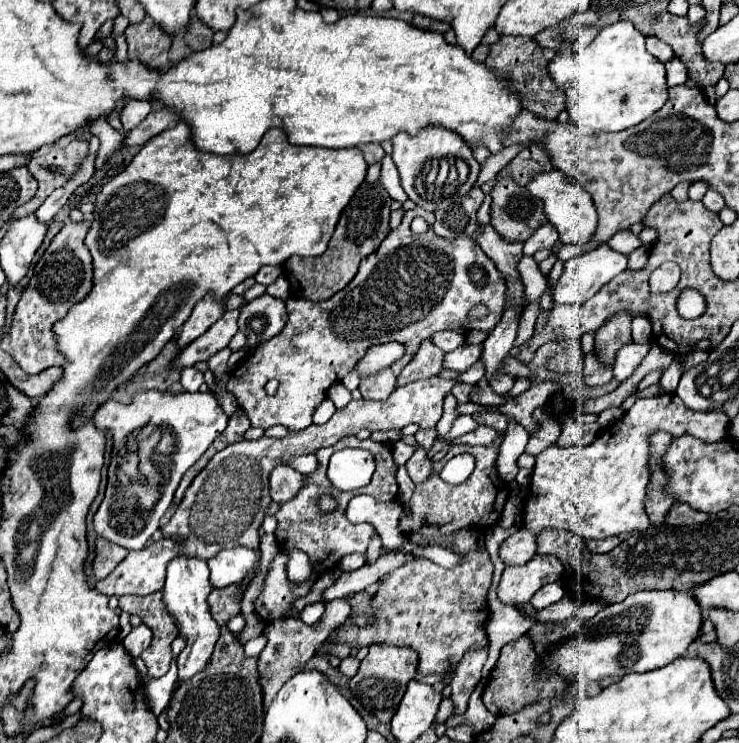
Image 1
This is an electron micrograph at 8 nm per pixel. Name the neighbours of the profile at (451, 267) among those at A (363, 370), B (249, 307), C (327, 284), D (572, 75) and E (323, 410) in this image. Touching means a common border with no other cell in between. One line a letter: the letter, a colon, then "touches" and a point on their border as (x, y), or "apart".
A: touches (390, 364)
B: touches (277, 333)
C: touches (349, 281)
D: apart
E: touches (315, 408)

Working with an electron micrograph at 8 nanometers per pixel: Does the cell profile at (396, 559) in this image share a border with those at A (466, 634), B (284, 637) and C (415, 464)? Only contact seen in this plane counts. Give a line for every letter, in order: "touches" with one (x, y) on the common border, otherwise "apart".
A: touches (398, 567)
B: touches (335, 598)
C: apart

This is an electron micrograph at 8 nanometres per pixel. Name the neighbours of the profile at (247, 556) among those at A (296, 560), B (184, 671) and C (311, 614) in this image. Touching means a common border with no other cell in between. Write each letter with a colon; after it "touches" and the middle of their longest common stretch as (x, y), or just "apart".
A: apart
B: touches (209, 575)
C: apart

